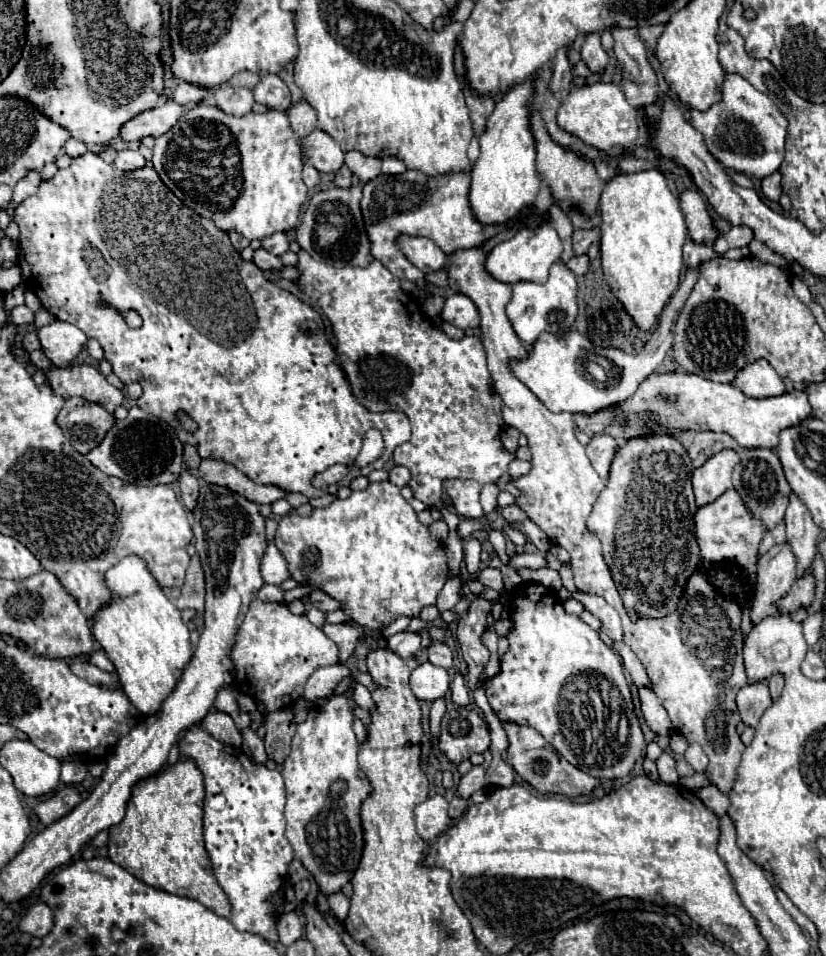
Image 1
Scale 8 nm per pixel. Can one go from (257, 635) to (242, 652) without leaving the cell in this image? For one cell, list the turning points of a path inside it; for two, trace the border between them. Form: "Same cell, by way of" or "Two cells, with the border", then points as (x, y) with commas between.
Same cell, by way of (259, 648)

